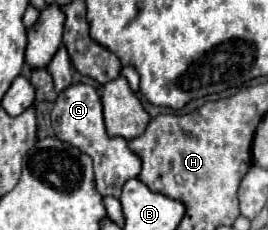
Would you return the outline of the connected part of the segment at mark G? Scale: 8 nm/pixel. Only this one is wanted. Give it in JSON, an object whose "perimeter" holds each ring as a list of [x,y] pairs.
{"perimeter":[[[73,84],[65,88],[55,100],[55,108],[51,110],[51,122],[55,136],[63,142],[73,144],[81,152],[89,154],[93,158],[95,168],[95,182],[97,190],[103,196],[121,196],[121,188],[127,180],[137,178],[141,172],[141,160],[137,154],[133,154],[123,138],[111,138],[105,132],[103,124],[103,110],[101,110],[101,96],[93,86],[87,84]]]}

